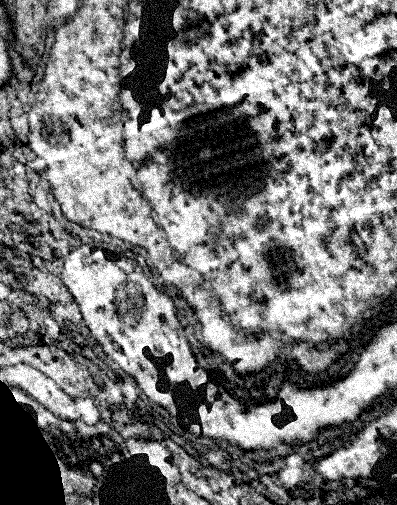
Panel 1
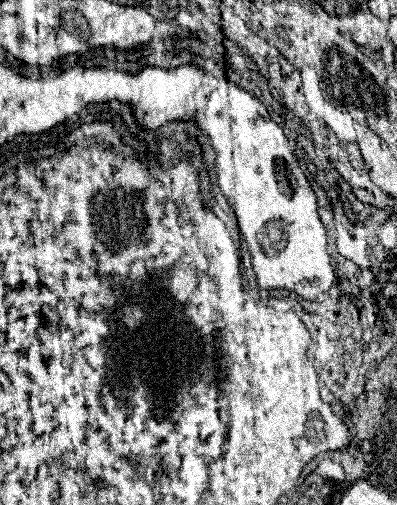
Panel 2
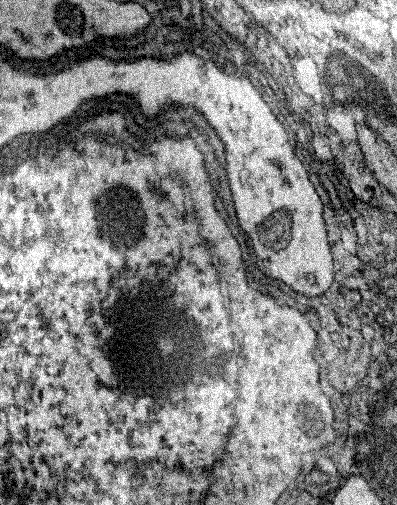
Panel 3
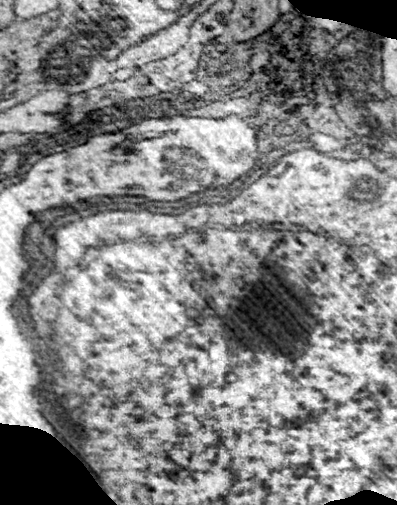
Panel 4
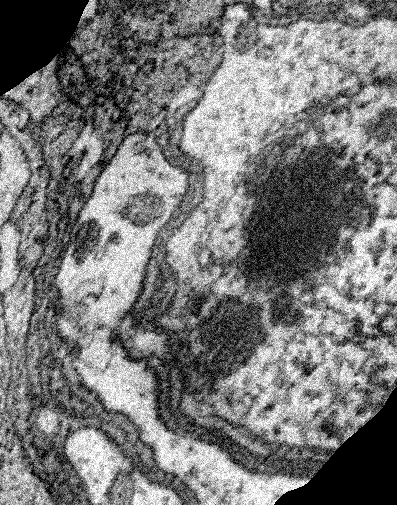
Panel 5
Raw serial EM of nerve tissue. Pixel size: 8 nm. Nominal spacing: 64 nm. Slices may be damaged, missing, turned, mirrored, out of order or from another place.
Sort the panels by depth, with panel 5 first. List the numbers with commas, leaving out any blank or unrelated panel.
5, 2, 3, 1, 4

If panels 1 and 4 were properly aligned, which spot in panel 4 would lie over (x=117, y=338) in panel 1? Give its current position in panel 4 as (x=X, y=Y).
(x=164, y=140)

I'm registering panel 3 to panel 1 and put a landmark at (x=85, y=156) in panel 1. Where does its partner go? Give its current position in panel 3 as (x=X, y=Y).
(x=281, y=377)

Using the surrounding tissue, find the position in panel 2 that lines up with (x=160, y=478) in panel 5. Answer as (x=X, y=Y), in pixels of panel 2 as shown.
(x=64, y=67)

